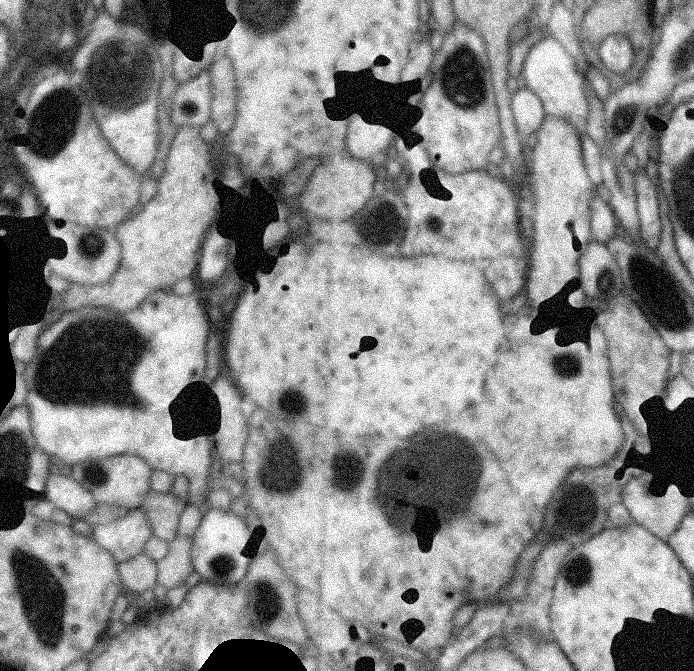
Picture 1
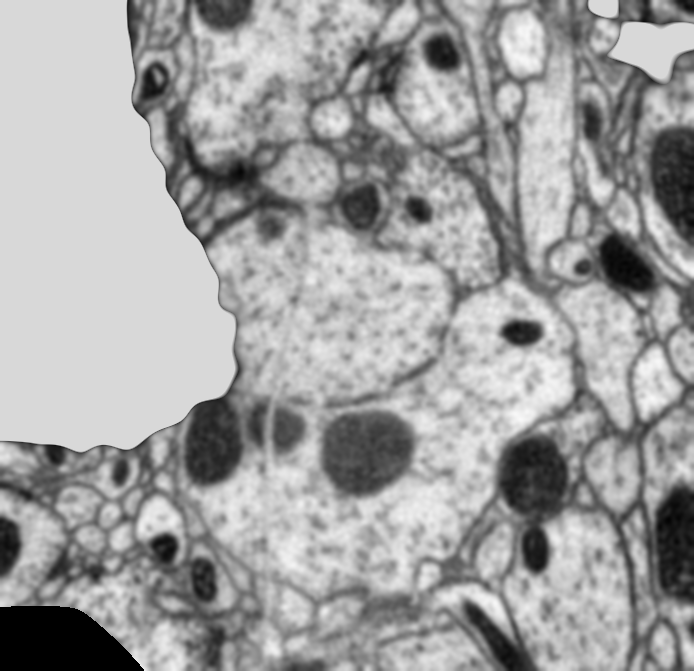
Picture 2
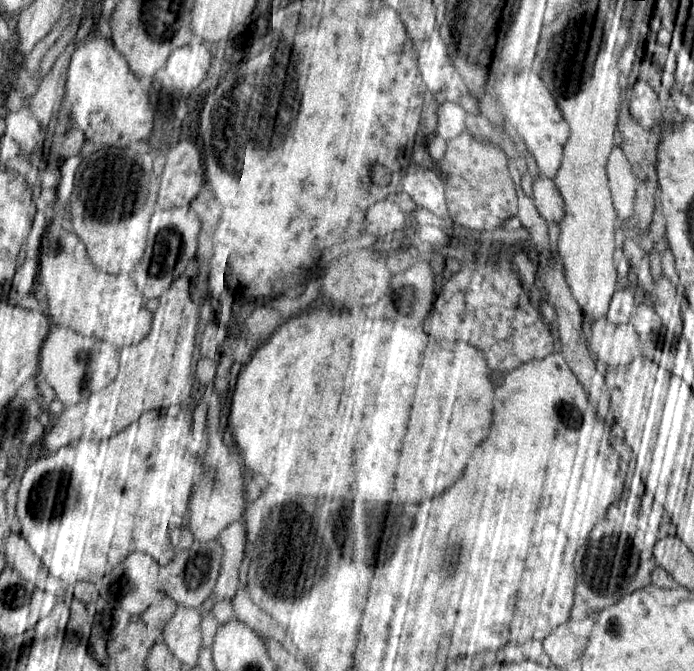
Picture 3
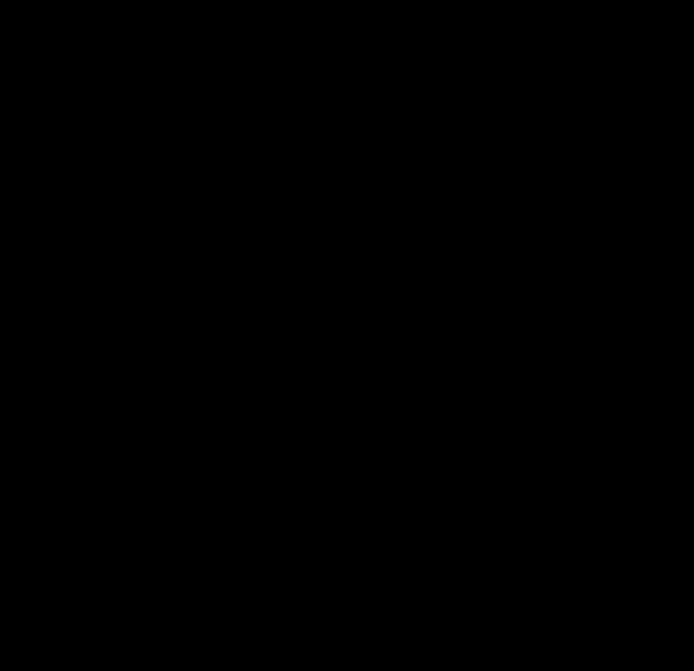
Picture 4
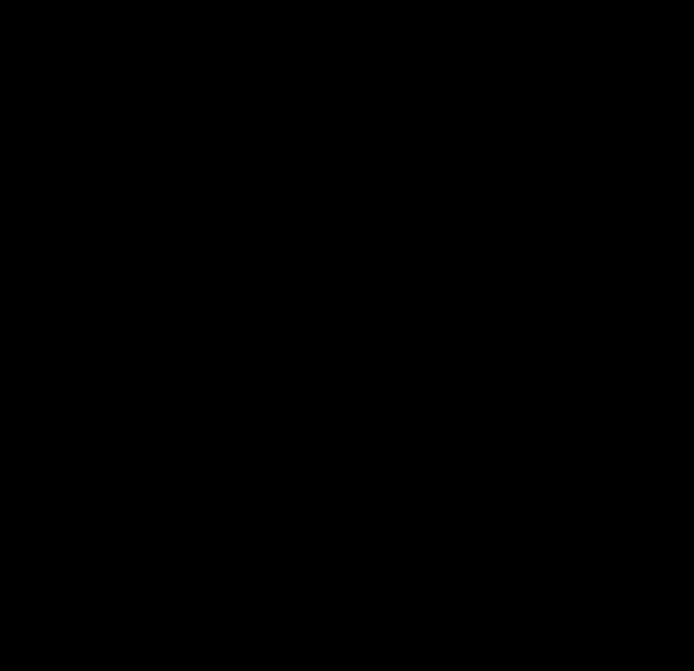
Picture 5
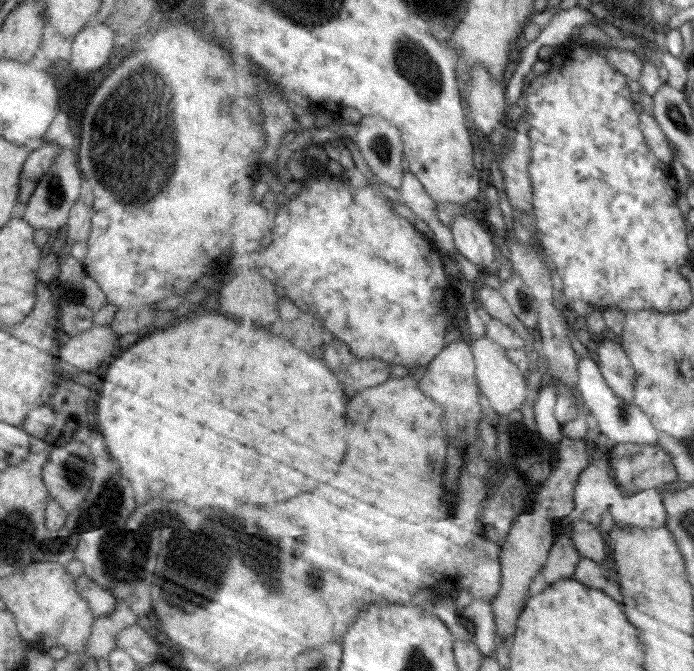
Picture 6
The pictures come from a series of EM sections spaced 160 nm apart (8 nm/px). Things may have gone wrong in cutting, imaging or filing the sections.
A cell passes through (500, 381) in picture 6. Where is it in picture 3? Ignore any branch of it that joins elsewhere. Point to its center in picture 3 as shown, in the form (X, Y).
(616, 345)

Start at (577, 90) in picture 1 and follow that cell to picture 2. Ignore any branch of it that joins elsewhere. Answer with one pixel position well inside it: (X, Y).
(524, 38)

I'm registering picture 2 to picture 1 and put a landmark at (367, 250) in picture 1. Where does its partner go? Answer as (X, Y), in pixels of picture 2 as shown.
(343, 226)

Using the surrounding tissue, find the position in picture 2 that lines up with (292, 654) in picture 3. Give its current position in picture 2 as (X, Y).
(202, 549)

